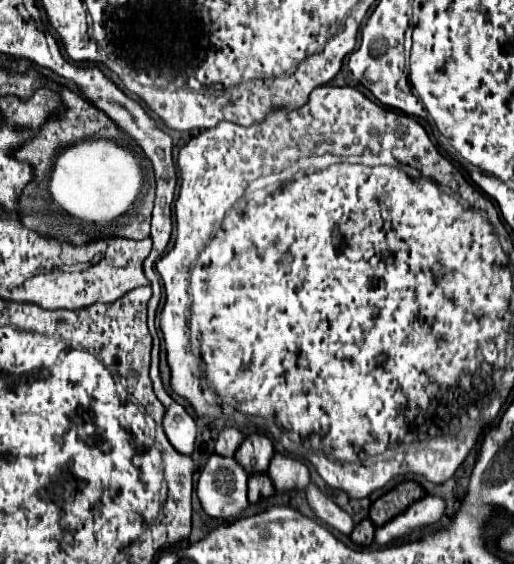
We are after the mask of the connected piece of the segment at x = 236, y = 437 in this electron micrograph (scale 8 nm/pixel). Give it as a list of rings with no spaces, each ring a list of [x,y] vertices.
[[[225,427],[215,443],[215,451],[217,453],[225,453],[225,455],[233,455],[237,445],[243,441],[243,435],[237,427]]]

